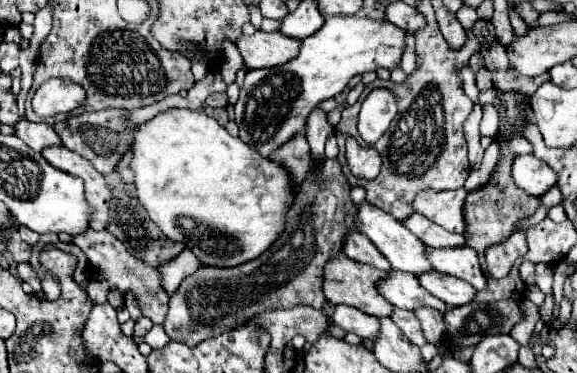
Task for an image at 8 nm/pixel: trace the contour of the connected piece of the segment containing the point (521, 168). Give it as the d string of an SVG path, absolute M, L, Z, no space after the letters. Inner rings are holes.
M533 154L515 156L511 164L511 176L517 188L525 190L531 196L541 196L553 184L557 184L557 174L553 172L553 168Z

